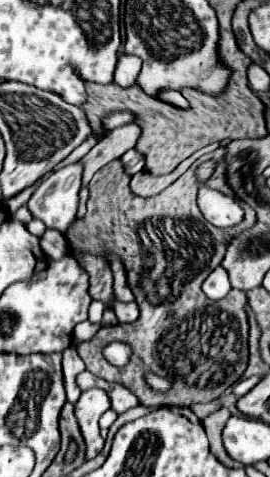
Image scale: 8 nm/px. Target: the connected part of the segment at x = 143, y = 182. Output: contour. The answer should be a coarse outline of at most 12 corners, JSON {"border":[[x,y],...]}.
{"border":[[191,154],[171,174],[144,171],[131,177],[137,196],[155,196],[177,180],[199,158]]}

